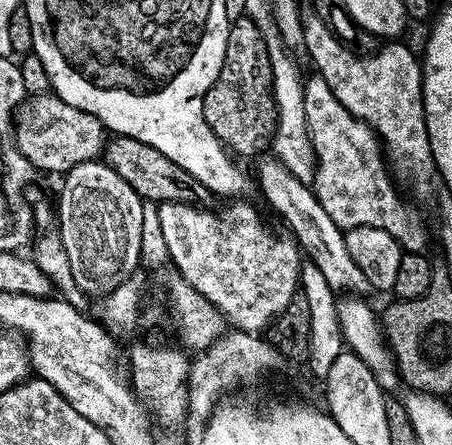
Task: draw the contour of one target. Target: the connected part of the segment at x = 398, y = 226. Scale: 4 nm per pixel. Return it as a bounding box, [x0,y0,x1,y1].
[303,73,425,252]

